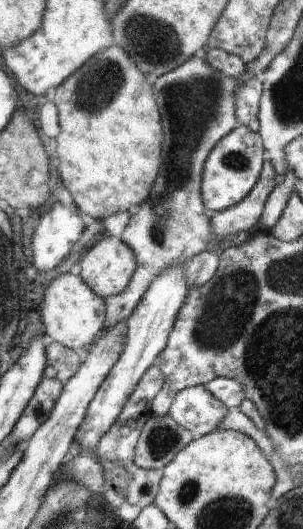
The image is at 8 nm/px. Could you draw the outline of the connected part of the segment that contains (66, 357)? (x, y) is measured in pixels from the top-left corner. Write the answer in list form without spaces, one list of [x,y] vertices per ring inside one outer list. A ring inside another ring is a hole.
[[[49,340],[46,348],[47,368],[43,378],[56,379],[64,385],[76,374],[80,366],[79,354],[76,350],[54,340]]]

